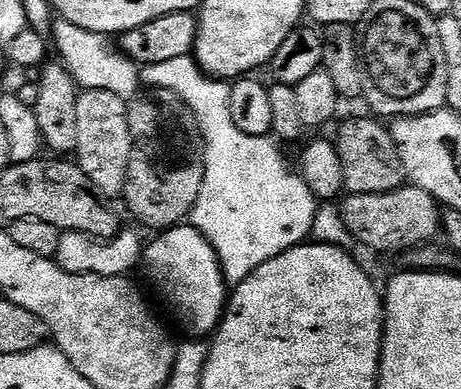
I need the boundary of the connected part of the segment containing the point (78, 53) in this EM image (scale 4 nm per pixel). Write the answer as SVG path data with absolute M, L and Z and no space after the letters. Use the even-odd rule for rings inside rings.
M60 18L54 24L55 36L55 51L56 48L60 51L59 59L81 89L110 90L110 94L118 94L118 98L125 102L131 101L141 91L140 68L133 60L117 51L105 33L82 30L82 26L74 26L70 21Z

